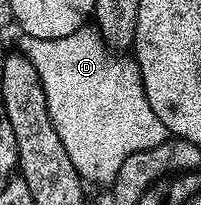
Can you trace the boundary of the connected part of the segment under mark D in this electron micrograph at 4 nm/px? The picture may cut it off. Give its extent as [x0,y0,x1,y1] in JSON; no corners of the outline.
[21,27,167,187]

